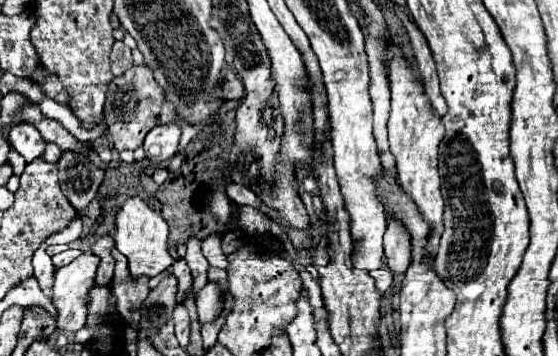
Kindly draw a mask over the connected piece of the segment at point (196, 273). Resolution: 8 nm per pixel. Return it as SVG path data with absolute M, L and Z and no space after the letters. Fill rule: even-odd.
M189 238L187 240L187 254L185 254L185 260L191 268L191 274L193 274L193 292L201 290L209 280L207 280L207 268L209 268L209 262L205 260L203 252L201 252L201 240L199 238Z

